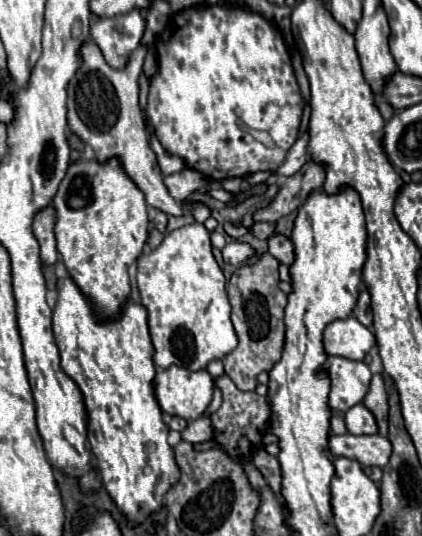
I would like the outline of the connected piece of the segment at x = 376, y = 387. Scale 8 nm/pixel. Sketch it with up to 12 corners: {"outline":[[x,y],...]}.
{"outline":[[373,374],[363,404],[387,436],[389,392],[383,374]]}

